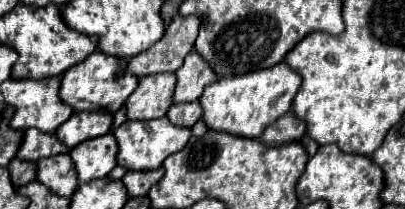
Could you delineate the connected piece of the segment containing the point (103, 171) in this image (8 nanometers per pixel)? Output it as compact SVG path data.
M107 133L91 141L79 143L71 149L71 159L77 167L79 181L91 181L107 177L109 171L117 165L117 139Z

